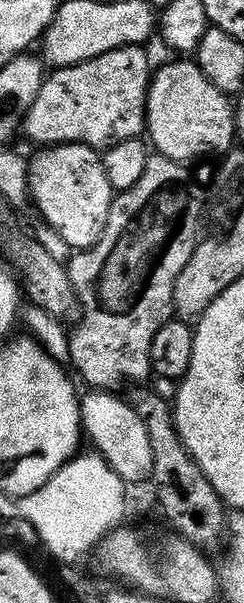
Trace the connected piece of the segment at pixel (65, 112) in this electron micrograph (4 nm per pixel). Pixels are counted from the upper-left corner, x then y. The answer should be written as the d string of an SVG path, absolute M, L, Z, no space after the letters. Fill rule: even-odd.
M140 45L130 47L119 47L113 51L102 53L93 59L87 59L81 63L76 63L72 67L57 67L45 78L44 84L38 89L38 97L34 97L34 105L26 113L22 124L23 134L28 134L36 145L55 145L57 143L84 143L88 147L103 149L109 147L112 143L117 143L123 139L135 139L145 130L144 106L148 96L148 80L150 78L150 66L148 67L148 55L144 52L145 48Z

